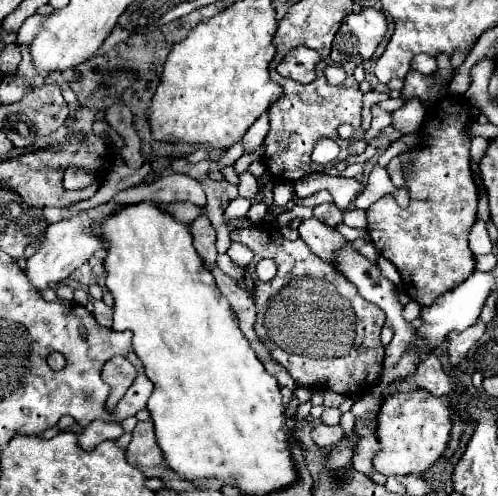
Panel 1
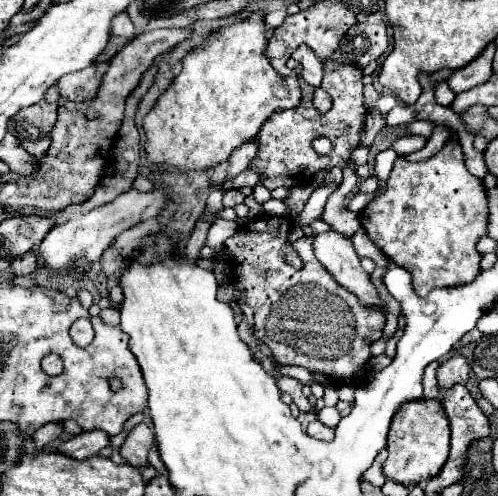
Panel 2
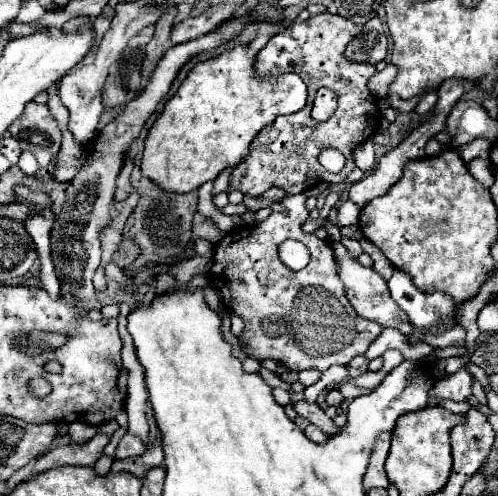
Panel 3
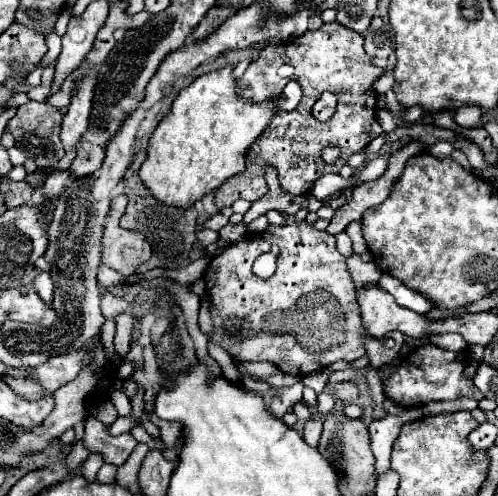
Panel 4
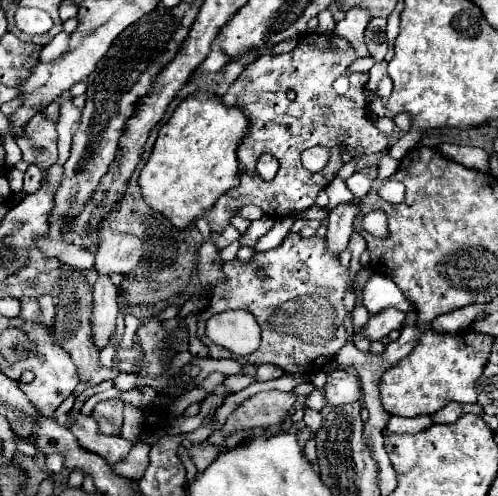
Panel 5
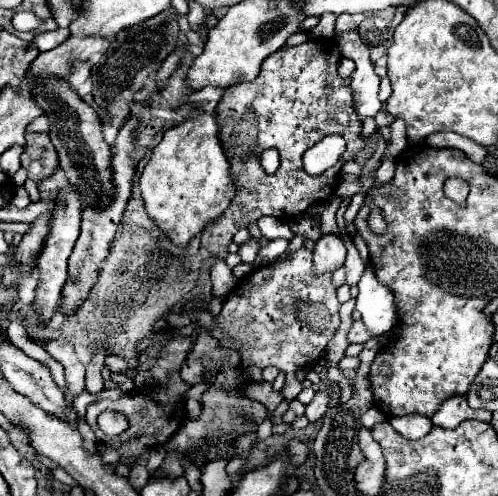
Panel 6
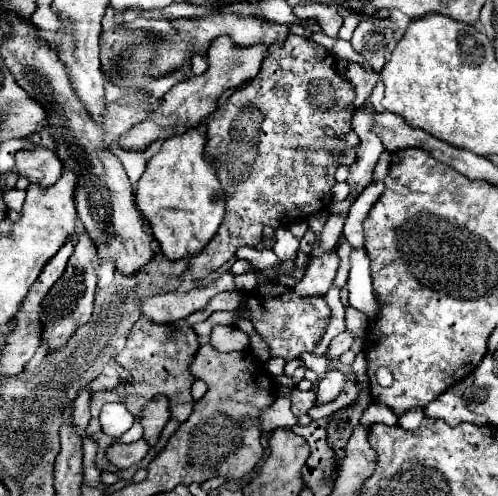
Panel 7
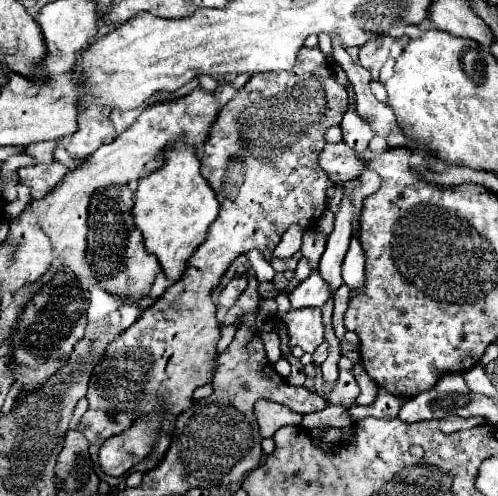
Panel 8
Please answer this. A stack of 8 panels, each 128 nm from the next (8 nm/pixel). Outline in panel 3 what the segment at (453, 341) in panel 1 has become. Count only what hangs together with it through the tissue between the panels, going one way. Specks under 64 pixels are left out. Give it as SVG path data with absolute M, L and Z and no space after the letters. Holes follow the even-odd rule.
M460 368L458 372L440 378L434 382L432 392L430 392L430 402L428 406L434 406L440 398L450 398L450 400L468 400L472 390L472 376L466 368Z

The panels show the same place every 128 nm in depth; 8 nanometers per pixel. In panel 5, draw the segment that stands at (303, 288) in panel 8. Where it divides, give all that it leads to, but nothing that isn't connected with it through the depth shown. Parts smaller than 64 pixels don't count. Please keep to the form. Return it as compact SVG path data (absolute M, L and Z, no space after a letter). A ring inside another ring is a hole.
M354 200L348 204L338 204L328 212L328 248L340 254L348 246L348 238L354 232L354 220L360 214L362 202Z

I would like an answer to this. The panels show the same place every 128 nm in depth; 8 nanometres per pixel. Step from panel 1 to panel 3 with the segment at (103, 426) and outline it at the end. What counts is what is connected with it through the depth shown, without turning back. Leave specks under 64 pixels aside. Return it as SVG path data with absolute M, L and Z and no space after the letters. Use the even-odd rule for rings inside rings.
M96 434L92 440L86 440L82 444L70 442L70 444L58 446L54 450L48 450L38 458L38 464L34 466L34 476L40 474L42 470L48 470L54 466L64 466L64 464L94 466L94 462L102 456L102 450L108 442L110 442L110 436Z

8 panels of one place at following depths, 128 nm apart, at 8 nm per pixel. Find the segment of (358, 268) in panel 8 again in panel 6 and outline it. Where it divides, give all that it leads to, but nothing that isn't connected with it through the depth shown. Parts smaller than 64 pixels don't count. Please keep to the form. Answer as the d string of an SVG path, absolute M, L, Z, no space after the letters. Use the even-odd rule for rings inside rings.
M366 270L358 282L356 310L362 314L362 322L374 336L388 332L398 320L394 292L382 284L372 270Z

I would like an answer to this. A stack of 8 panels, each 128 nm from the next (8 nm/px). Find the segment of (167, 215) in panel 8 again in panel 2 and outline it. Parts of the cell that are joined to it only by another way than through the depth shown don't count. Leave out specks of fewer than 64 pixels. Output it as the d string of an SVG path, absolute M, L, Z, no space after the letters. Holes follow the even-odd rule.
M254 12L238 24L212 30L202 46L192 48L182 60L182 72L172 80L168 90L156 100L154 108L144 116L146 154L148 160L160 168L178 170L206 170L226 160L242 142L254 138L260 126L276 112L294 108L300 102L298 78L282 78L266 56L268 26L262 12Z

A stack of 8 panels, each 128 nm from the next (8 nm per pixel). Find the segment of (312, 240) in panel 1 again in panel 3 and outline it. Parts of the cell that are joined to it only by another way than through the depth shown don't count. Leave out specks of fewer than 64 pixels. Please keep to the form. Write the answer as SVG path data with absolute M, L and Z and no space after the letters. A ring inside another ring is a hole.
M330 242L332 252L334 252L334 260L338 266L338 276L346 288L346 296L352 304L352 308L358 312L358 316L374 320L382 326L392 326L398 328L402 334L408 336L408 332L412 332L412 326L408 324L408 318L404 316L404 312L400 312L400 308L396 308L396 302L392 300L386 280L382 276L378 276L372 268L364 268L356 258L350 256L350 252L346 250L346 246L342 242Z

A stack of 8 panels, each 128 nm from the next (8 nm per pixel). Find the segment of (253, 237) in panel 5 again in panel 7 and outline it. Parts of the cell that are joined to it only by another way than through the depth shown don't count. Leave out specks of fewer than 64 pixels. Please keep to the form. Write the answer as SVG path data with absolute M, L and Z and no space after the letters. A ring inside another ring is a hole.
M250 268L246 274L236 276L236 290L248 292L248 290L252 290L256 284L258 284L258 280L256 280L256 270L254 270L254 268Z

